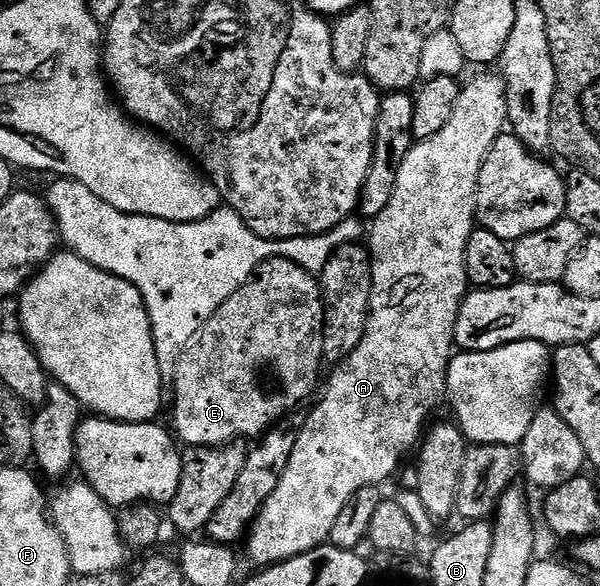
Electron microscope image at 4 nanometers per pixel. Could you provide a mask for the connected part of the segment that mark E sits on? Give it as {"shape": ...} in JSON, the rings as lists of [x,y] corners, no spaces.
{"shape":[[[270,257],[255,268],[255,274],[189,339],[185,351],[181,351],[181,359],[173,366],[174,436],[187,447],[222,447],[247,439],[243,437],[258,439],[282,418],[294,414],[302,401],[316,396],[320,388],[319,368],[324,365],[322,284],[316,274],[305,271],[297,263],[284,257]]]}

